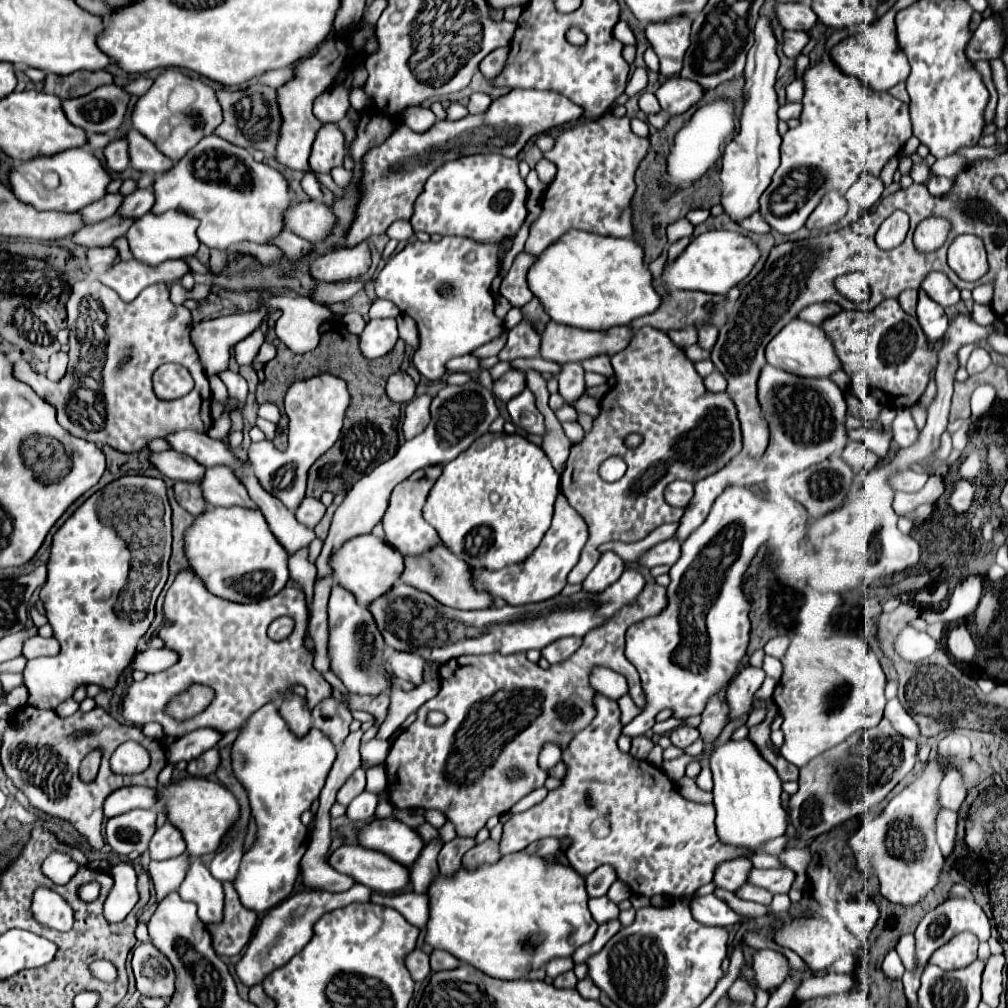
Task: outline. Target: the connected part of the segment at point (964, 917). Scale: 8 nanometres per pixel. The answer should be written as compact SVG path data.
M951 898L945 900L943 904L939 904L935 910L927 912L923 916L923 920L919 922L917 930L915 930L915 958L917 958L917 968L913 972L905 970L903 974L903 986L905 986L905 994L911 1006L917 1006L917 990L919 990L919 978L921 972L925 970L931 954L941 948L943 944L947 944L955 934L959 932L973 932L979 940L987 940L989 938L989 918L985 916L985 912L981 910L979 904L975 904L975 900L969 898Z

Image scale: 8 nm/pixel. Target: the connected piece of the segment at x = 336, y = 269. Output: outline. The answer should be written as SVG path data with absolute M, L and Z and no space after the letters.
M361 242L355 248L335 250L321 258L317 258L309 266L309 274L315 280L323 282L347 282L347 280L359 280L371 266L371 252L369 244Z

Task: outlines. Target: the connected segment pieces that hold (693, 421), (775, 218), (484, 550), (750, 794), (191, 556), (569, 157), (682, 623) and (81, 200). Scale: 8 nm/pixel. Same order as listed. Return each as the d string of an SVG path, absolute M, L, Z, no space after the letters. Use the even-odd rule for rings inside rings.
M645 326L631 336L631 342L625 350L617 352L611 358L615 370L615 386L601 398L601 412L593 420L591 432L585 432L583 440L571 444L571 454L567 458L567 468L561 476L561 492L565 494L567 502L577 510L577 514L585 520L589 538L581 550L579 562L569 572L569 584L581 584L581 580L597 564L599 546L603 542L621 540L621 542L637 542L645 538L651 530L661 526L661 510L663 514L671 514L671 508L665 506L663 490L667 484L675 480L697 482L721 466L725 466L733 456L741 450L741 428L737 422L737 410L731 398L723 394L709 394L703 386L703 378L695 372L693 362L685 356L681 348L677 348L671 338L661 332ZM629 434L643 436L643 442L637 448L627 448L625 438ZM609 456L621 456L627 464L627 472L617 482L605 482L599 476L599 464Z
M825 58L805 74L803 114L799 120L801 124L783 136L781 164L761 196L759 212L763 220L781 234L803 228L825 192L841 190L845 194L865 170L879 176L887 160L911 138L907 104L895 100L889 92L863 88L857 78L843 74Z
M489 432L489 434L481 436L481 438L477 438L465 452L461 452L455 460L447 462L447 464L443 466L443 474L439 476L439 480L435 482L435 486L431 488L431 492L429 492L429 496L427 496L427 504L425 504L425 508L423 508L423 516L425 516L425 520L437 530L437 536L441 538L443 546L445 546L449 552L453 552L457 558L461 558L463 562L467 562L469 568L499 570L499 568L509 566L511 562L523 562L527 556L531 556L531 552L533 552L533 550L537 548L537 544L541 542L545 530L549 528L549 522L551 522L551 516L553 516L553 504L555 504L557 494L559 494L559 476L557 476L557 472L553 470L549 458L545 456L545 452L543 452L539 446L531 444L529 440L525 440L525 438L519 436L519 434L509 436L509 434L505 434L505 432L501 432L501 434L491 434L491 432ZM491 492L495 492L495 494L499 496L497 502L491 502Z
M729 740L723 746L717 746L717 750L711 754L711 774L713 774L713 796L715 796L715 808L717 808L717 834L723 842L733 846L749 848L751 852L759 852L761 844L769 838L781 836L787 830L787 812L781 808L781 780L775 772L775 768L757 752L755 744L751 740Z
M241 506L207 508L185 530L183 554L187 558L187 566L213 596L233 602L247 604L275 596L289 580L289 556L281 550L281 546L277 546L273 534L269 534L259 510Z
M611 110L605 112L605 116L599 120L583 122L575 128L561 132L555 138L555 146L543 154L543 158L549 158L549 162L557 166L557 174L543 194L541 214L531 224L525 252L531 256L539 256L547 246L553 244L553 240L557 240L571 228L601 236L629 238L633 234L633 176L647 150L649 140L637 138L631 132L629 116L617 118Z
M733 486L725 490L711 506L707 520L689 534L687 540L681 542L681 556L669 568L669 586L667 586L667 606L657 616L649 616L627 628L625 634L625 658L637 668L641 678L641 688L645 692L647 702L659 702L657 706L645 706L639 716L635 716L627 726L623 726L623 734L641 736L653 724L657 712L669 708L673 718L687 718L693 714L701 714L705 702L711 694L715 694L721 686L731 682L731 678L741 668L741 660L745 656L749 644L749 596L743 592L743 576L755 558L759 546L769 540L769 522L765 498L751 488Z
M83 148L65 150L53 156L37 156L27 162L17 162L9 170L9 188L15 194L15 198L23 204L31 204L37 210L77 212L89 202L103 198L107 194L105 188L109 182L111 182L111 174L101 166L101 162L89 150L83 150ZM47 172L55 172L59 176L59 184L55 188L45 186L43 176Z

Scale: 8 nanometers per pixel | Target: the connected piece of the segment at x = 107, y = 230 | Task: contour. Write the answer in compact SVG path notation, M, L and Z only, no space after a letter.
M117 216L107 218L105 222L97 222L97 224L87 224L81 230L77 230L71 240L75 244L81 246L111 246L115 238L125 236L125 230L133 224L133 220L123 220Z

